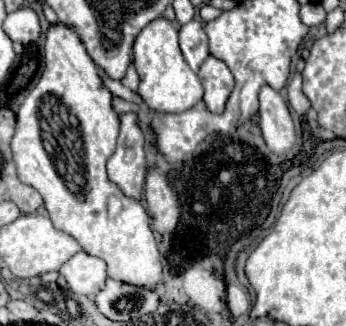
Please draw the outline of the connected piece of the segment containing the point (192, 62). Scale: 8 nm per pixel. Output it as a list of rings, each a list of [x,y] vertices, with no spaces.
[[[190,20],[180,26],[180,48],[188,66],[198,72],[200,64],[208,58],[208,36],[198,20]]]

